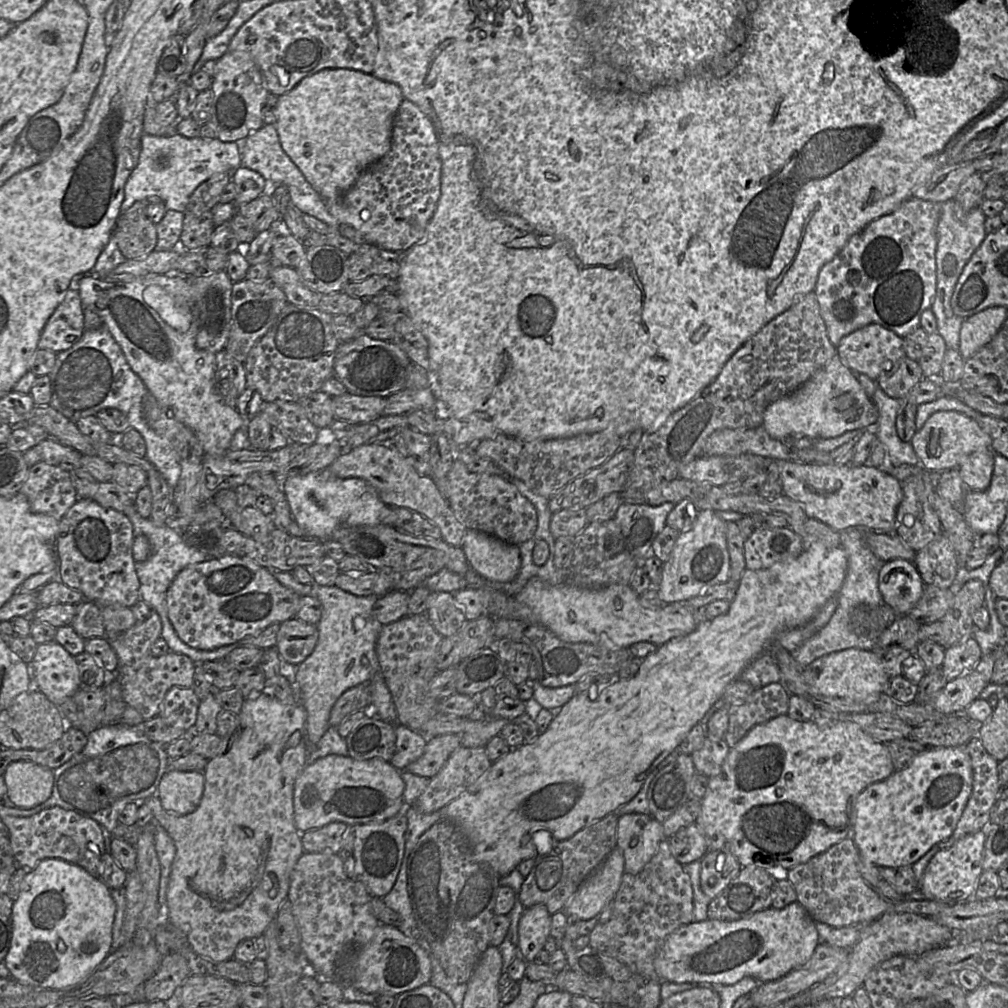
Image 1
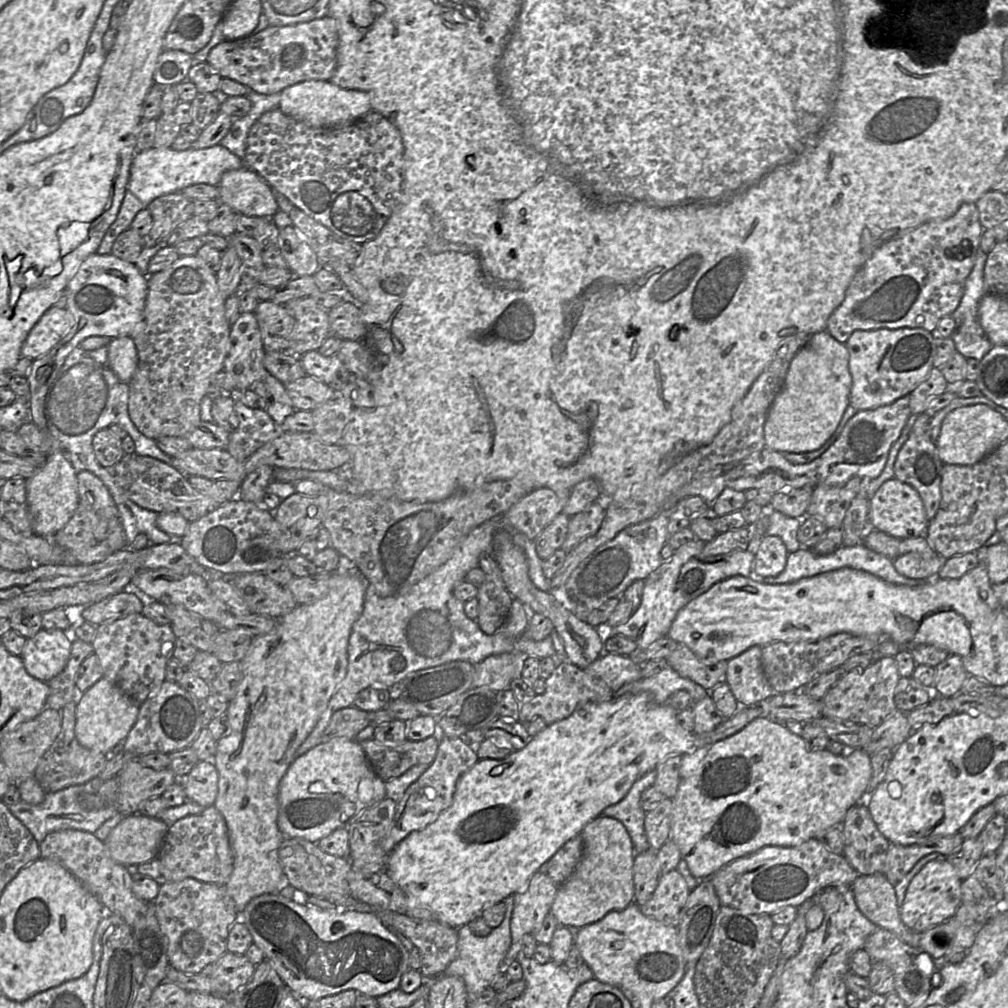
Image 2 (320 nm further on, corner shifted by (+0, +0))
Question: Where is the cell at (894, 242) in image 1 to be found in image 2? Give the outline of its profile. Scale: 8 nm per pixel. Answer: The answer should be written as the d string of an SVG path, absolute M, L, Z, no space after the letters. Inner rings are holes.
M963 203L951 217L925 223L886 242L855 274L842 303L830 315L826 331L843 344L857 330L921 328L935 333L939 320L951 316L961 301L966 279L975 263L982 232L976 204Z

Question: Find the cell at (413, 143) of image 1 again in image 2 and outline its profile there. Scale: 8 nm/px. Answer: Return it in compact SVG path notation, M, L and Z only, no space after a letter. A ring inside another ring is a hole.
M279 108L265 112L251 127L244 165L258 173L294 206L333 233L364 243L373 240L392 214L404 181L404 145L398 128L376 111L370 111L349 125L312 127L284 114Z

